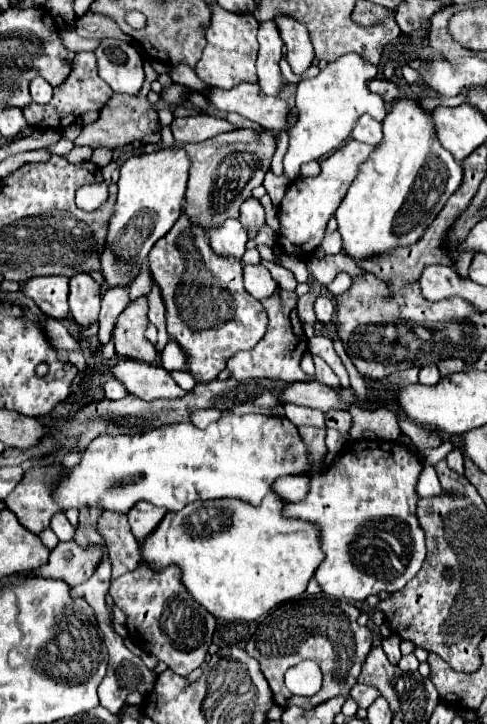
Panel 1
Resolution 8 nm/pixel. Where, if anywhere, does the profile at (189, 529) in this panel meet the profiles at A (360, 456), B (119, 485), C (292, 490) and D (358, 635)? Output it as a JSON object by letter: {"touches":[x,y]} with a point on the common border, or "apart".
{"A":{"touches":[310,524]},"B":{"touches":[221,498]},"C":{"touches":[277,497]},"D":{"touches":[292,599]}}

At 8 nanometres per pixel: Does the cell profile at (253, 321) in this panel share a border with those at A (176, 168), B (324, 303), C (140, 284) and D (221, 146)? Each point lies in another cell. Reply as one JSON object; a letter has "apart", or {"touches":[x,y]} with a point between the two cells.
{"A":{"touches":[162,236]},"B":"apart","C":{"touches":[150,272]},"D":{"touches":[192,225]}}

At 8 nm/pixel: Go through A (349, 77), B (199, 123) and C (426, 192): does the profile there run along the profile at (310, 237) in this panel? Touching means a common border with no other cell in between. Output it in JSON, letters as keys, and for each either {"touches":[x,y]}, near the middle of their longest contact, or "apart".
{"A":{"touches":[336,149]},"B":"apart","C":{"touches":[354,179]}}

